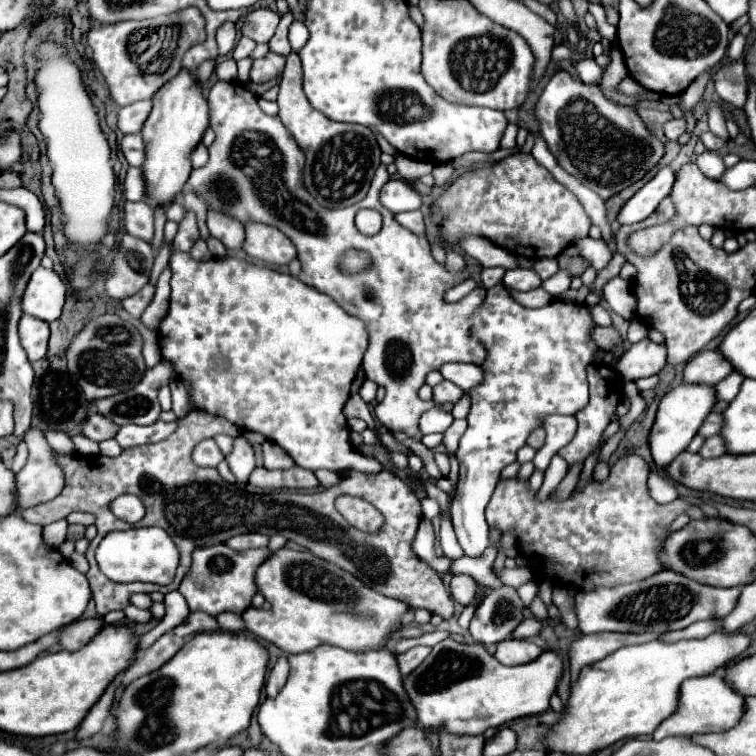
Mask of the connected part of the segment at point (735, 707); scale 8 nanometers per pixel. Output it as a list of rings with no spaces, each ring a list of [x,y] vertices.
[[[720,673],[712,675],[702,675],[694,679],[686,679],[680,687],[680,699],[678,699],[678,709],[672,713],[668,719],[664,719],[656,731],[654,739],[660,741],[670,735],[694,735],[694,733],[716,733],[716,731],[726,731],[728,727],[736,725],[744,711],[744,697],[740,699],[738,693],[730,689],[730,685],[720,677]]]

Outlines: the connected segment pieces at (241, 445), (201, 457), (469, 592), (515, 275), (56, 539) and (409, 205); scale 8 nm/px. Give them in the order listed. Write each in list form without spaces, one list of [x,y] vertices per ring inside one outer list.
[[[236,437],[234,439],[234,447],[226,457],[230,471],[236,475],[238,483],[246,483],[248,475],[254,471],[256,467],[256,457],[254,457],[254,449],[252,445],[244,439],[244,437]]]
[[[204,439],[196,445],[196,449],[192,453],[192,459],[200,467],[216,467],[224,459],[224,453],[218,449],[214,439]]]
[[[452,575],[450,593],[452,593],[456,603],[468,605],[474,599],[474,591],[476,591],[476,581],[472,577],[468,577],[468,575]]]
[[[508,269],[502,283],[516,291],[530,291],[542,285],[542,279],[532,269]]]
[[[62,519],[46,525],[42,529],[42,536],[45,543],[51,547],[59,547],[67,538],[68,535],[68,521]]]
[[[390,179],[382,191],[380,191],[380,203],[390,209],[392,213],[402,213],[402,211],[414,211],[420,209],[422,199],[416,193],[412,185],[408,185],[402,179]]]

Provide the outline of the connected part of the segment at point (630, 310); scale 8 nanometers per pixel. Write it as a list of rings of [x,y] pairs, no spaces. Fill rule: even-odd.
[[[622,277],[610,279],[604,285],[604,299],[610,305],[610,311],[618,313],[624,319],[632,319],[636,311],[636,295],[632,295],[632,283]]]

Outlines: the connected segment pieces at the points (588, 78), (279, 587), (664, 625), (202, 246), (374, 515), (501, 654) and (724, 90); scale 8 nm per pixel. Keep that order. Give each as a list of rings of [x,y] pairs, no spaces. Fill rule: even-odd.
[[[582,61],[582,63],[576,63],[574,67],[576,67],[576,71],[578,71],[578,75],[580,75],[580,79],[584,83],[594,83],[594,81],[602,83],[604,69],[598,63],[594,63],[594,61]]]
[[[286,547],[274,551],[256,571],[256,585],[272,607],[270,611],[248,607],[242,613],[246,629],[286,653],[314,651],[314,647],[322,643],[348,651],[384,649],[402,627],[404,615],[412,611],[406,603],[400,603],[400,599],[388,599],[372,591],[372,587],[360,583],[360,579],[348,571],[310,551],[292,551]],[[290,577],[298,581],[290,581]]]
[[[658,571],[656,575],[636,581],[624,583],[620,587],[596,587],[592,591],[576,593],[576,615],[582,633],[666,633],[674,629],[684,629],[696,621],[720,619],[728,615],[740,595],[740,587],[720,589],[700,585],[692,579],[686,579],[674,571]]]
[[[198,239],[198,241],[194,243],[194,247],[190,249],[190,257],[196,259],[196,261],[210,261],[210,259],[212,259],[212,253],[208,251],[204,239]]]
[[[342,495],[336,499],[336,509],[344,515],[344,519],[362,531],[376,531],[382,527],[382,515],[364,499]]]
[[[504,639],[498,643],[494,657],[504,665],[524,665],[538,659],[544,653],[542,647],[528,639]]]
[[[738,59],[734,63],[724,63],[716,75],[716,93],[720,95],[722,101],[742,109],[748,97],[748,87],[746,87],[746,75],[744,75],[744,61]]]

